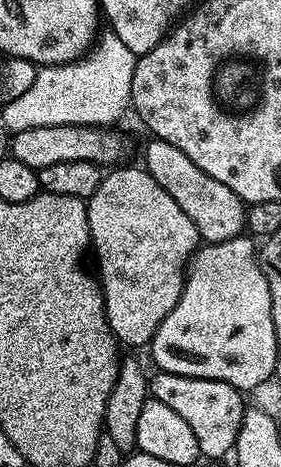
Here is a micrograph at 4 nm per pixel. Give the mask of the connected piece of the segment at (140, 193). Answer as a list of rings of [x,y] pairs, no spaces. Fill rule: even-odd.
[[[136,166],[104,173],[97,192],[86,199],[91,246],[99,257],[97,278],[103,287],[103,307],[111,331],[124,347],[146,347],[165,316],[173,312],[189,259],[201,242],[193,220],[181,212],[177,200],[147,169]]]

